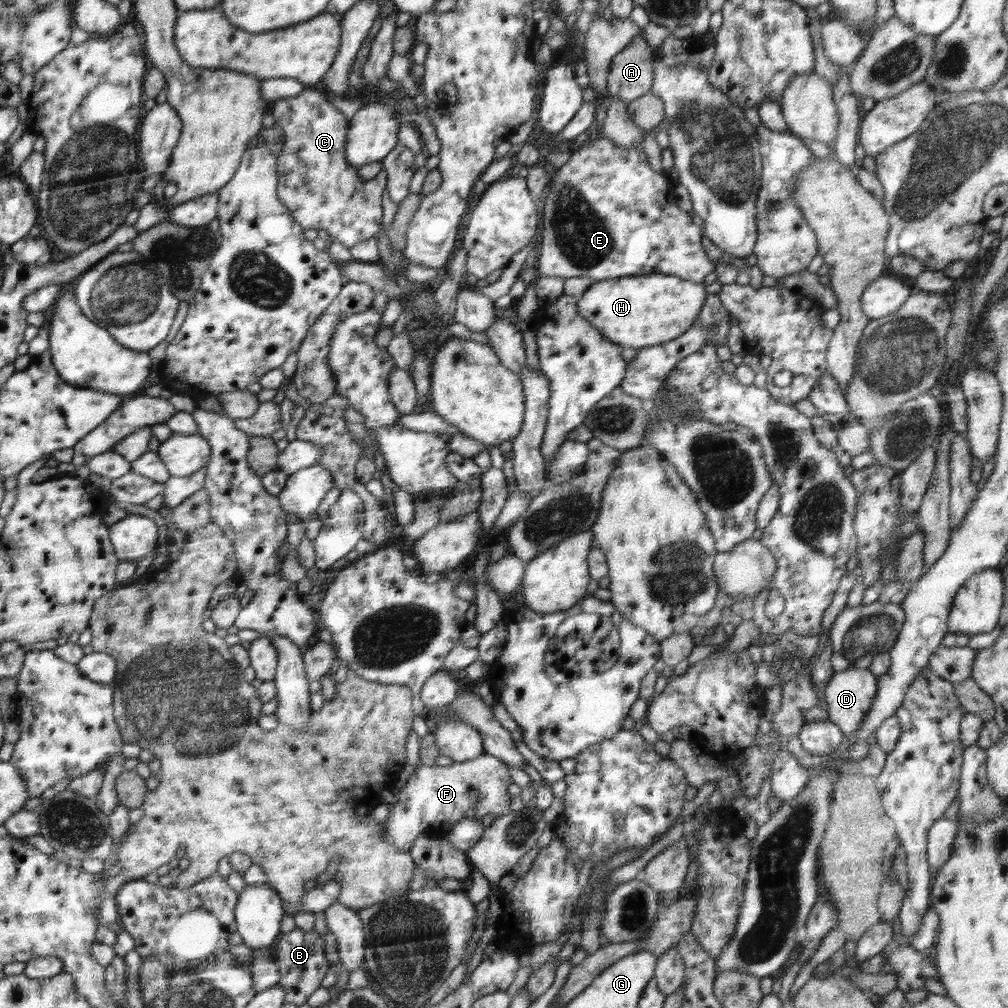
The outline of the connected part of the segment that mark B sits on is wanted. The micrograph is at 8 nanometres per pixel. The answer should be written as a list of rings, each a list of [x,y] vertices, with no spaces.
[[[294,929],[288,934],[281,934],[275,942],[275,962],[278,965],[280,985],[285,990],[283,1004],[290,1003],[300,1006],[307,1002],[308,997],[320,987],[321,979],[329,969],[329,962],[324,956],[324,939],[315,929]]]

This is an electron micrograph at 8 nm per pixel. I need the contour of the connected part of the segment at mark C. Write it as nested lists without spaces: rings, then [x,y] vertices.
[[[311,87],[296,97],[272,104],[275,126],[284,131],[284,146],[279,154],[279,199],[300,226],[325,230],[330,235],[329,242],[337,241],[350,249],[374,238],[381,230],[381,196],[387,189],[387,173],[382,169],[374,181],[364,181],[357,168],[348,166],[346,147],[352,118],[332,107],[328,97],[328,92]]]

